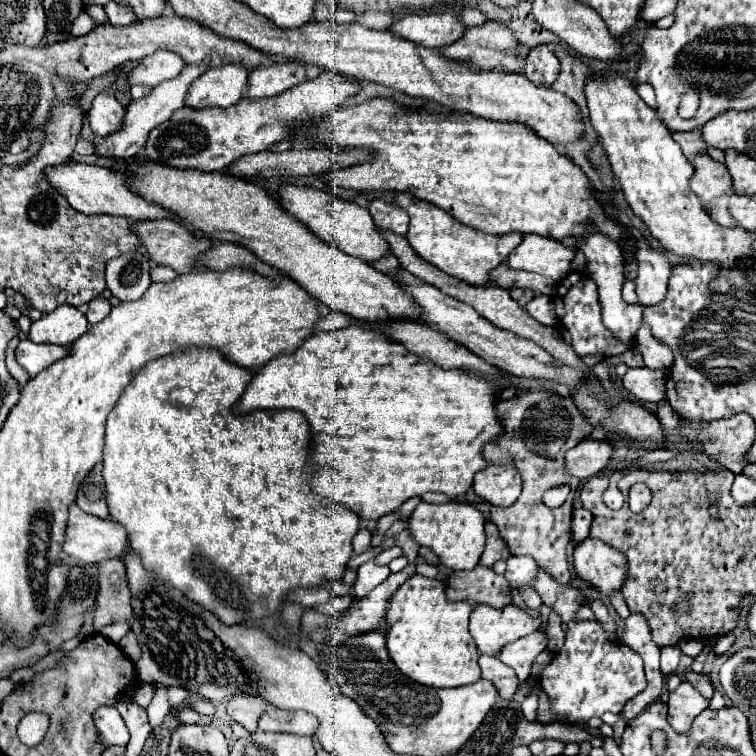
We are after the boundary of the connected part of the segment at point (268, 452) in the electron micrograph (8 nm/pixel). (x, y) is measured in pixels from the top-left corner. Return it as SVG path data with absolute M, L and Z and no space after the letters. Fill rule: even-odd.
M189 346L185 350L179 350L177 354L173 352L169 356L151 360L135 374L129 386L125 386L119 402L111 410L107 418L107 436L105 436L105 450L103 450L103 478L107 488L109 512L113 520L125 526L129 546L133 548L133 552L141 556L145 568L153 572L155 578L165 580L173 588L179 588L187 598L193 598L193 602L201 602L201 606L205 606L207 610L213 610L225 624L239 624L239 622L245 624L245 620L251 624L253 620L275 612L279 606L279 600L291 586L319 586L323 580L341 578L345 572L347 560L353 554L351 540L359 530L359 518L353 510L311 492L311 486L305 476L305 466L307 466L309 446L311 446L311 430L303 412L297 412L297 410L251 410L245 414L233 412L235 404L239 402L253 374L255 374L253 370L233 364L213 348ZM241 576L247 576L247 582L241 582L239 580Z

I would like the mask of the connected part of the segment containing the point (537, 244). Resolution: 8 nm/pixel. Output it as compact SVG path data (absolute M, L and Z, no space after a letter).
M529 234L509 254L507 262L515 270L543 274L559 282L561 278L565 278L565 274L571 272L573 258L575 258L575 250L567 248L561 240Z

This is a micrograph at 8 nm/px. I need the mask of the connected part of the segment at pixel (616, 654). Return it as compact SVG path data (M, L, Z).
M569 620L565 644L543 670L539 684L557 714L571 722L585 722L605 712L619 714L627 700L645 690L647 678L641 656L627 646L611 644L597 620Z

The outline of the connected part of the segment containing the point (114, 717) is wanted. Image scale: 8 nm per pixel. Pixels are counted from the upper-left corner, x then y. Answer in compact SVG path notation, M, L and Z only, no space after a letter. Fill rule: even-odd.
M113 706L97 708L95 726L99 728L99 732L103 736L103 742L107 742L109 746L115 746L115 744L125 746L129 742L129 730L127 730L121 714Z

